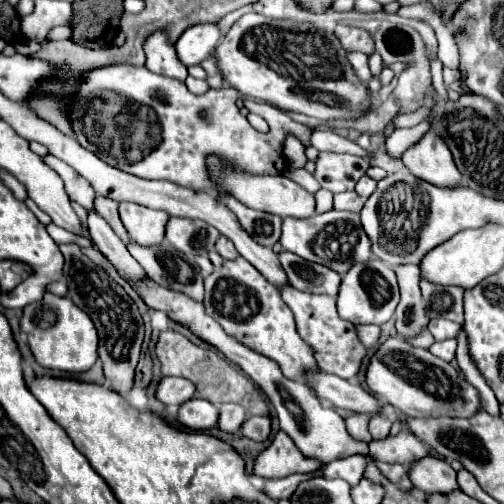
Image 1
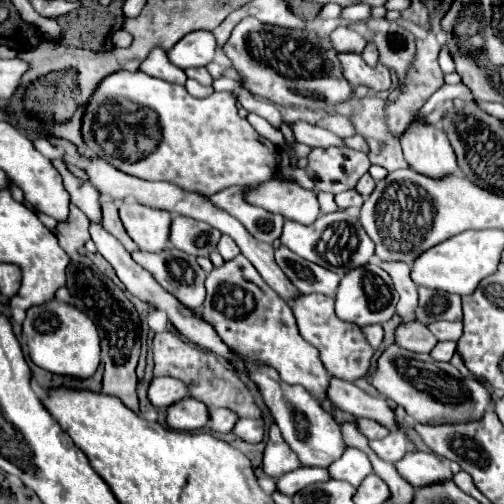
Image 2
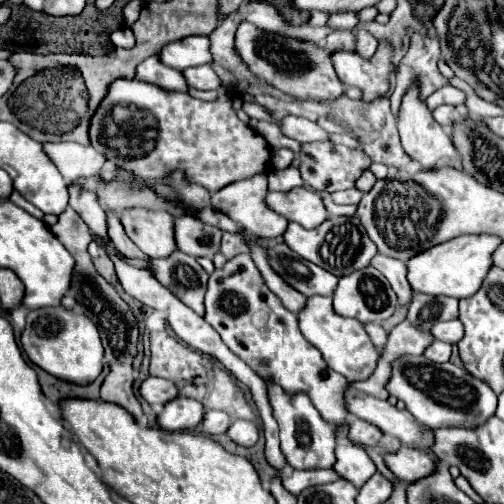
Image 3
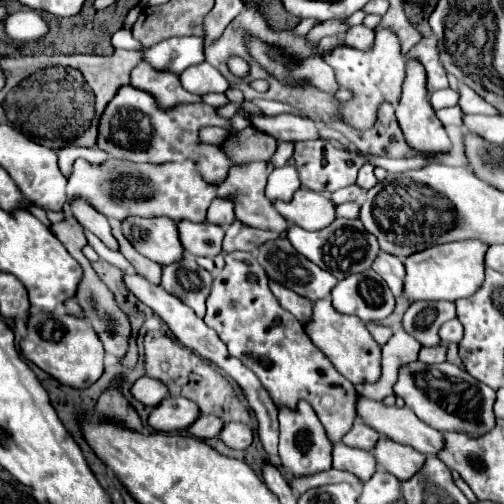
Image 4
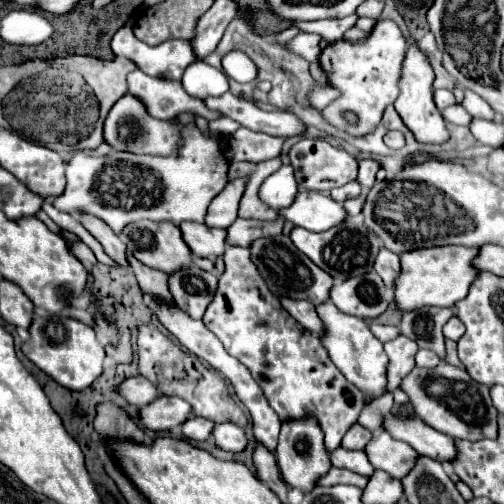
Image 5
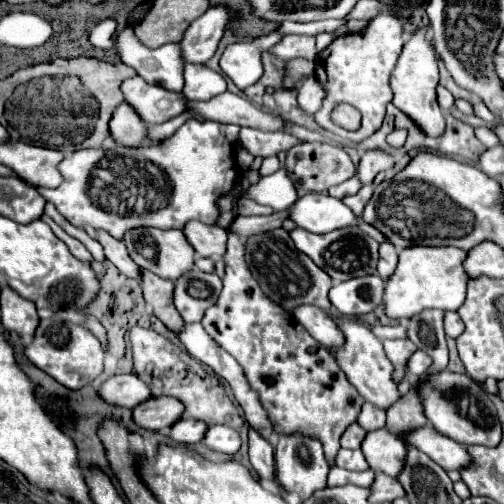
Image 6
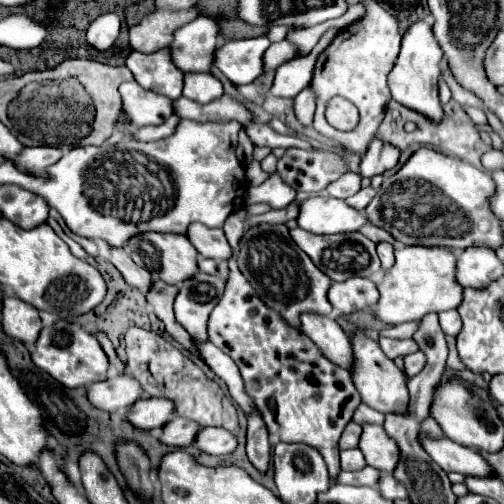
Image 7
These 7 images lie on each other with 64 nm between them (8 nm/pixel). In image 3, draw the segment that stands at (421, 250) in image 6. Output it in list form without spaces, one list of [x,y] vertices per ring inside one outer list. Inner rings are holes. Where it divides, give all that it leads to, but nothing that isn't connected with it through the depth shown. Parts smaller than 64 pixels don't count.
[[[466,234],[420,252],[418,256],[408,260],[408,280],[412,284],[412,290],[432,296],[440,294],[452,298],[472,296],[482,286],[488,268],[492,268],[492,252],[500,244],[502,240],[492,234]]]

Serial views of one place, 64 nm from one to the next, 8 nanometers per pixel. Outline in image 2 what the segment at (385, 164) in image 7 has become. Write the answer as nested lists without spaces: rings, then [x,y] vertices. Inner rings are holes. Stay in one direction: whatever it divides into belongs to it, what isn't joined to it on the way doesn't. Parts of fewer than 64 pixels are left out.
[[[364,174],[364,176],[358,180],[358,184],[356,184],[356,190],[362,194],[362,198],[368,198],[368,196],[372,194],[374,186],[376,186],[374,178],[372,178],[370,174]]]

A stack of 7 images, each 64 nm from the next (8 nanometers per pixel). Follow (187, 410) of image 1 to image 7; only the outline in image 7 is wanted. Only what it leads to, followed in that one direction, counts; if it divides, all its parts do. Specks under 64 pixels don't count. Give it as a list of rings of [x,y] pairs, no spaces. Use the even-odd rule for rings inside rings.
[[[164,398],[138,400],[128,410],[128,420],[140,430],[162,428],[170,418],[174,418],[174,404],[172,400],[164,400]]]

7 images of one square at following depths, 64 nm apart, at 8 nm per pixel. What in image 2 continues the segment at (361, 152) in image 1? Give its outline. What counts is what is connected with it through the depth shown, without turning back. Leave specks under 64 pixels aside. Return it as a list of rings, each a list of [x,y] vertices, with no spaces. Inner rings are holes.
[[[294,122],[292,130],[294,130],[298,142],[308,144],[312,148],[330,148],[330,146],[342,148],[342,146],[346,146],[340,136],[336,136],[330,130],[324,130],[320,126],[312,126],[308,122]]]

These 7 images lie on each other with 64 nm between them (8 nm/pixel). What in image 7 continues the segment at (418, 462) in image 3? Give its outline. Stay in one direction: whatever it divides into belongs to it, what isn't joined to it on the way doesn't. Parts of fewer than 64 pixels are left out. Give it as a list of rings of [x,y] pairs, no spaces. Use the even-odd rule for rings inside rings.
[[[366,424],[362,428],[364,430],[360,436],[360,450],[362,450],[368,466],[372,466],[380,472],[392,474],[398,464],[398,458],[400,458],[400,450],[396,448],[396,442],[384,432],[382,426]]]

